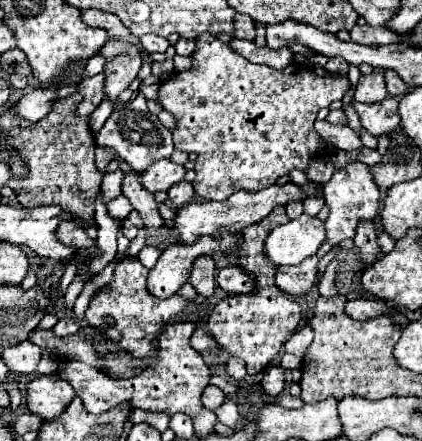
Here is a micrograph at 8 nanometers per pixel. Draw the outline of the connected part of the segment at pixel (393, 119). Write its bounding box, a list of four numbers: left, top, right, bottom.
[353,96,399,136]

